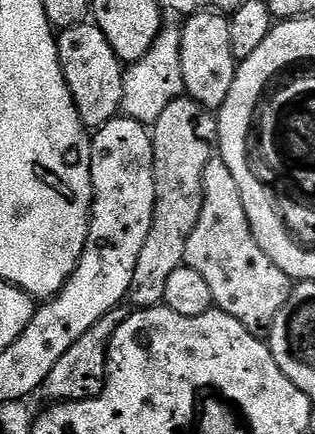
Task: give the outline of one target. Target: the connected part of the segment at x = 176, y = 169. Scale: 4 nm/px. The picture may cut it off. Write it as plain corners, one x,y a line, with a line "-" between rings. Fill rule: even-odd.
185,95
178,97
160,114
152,126
154,138
154,182
156,183
156,207
152,215
152,231
148,231
148,240
140,250
140,260
136,263
136,275
132,275
129,304
134,309
153,309
163,304
164,291
168,288
168,279
172,271
180,267
186,260
184,247
188,247
188,235
196,227
196,219
200,219
202,207
202,180
204,167
216,156
218,140
218,119
211,110

